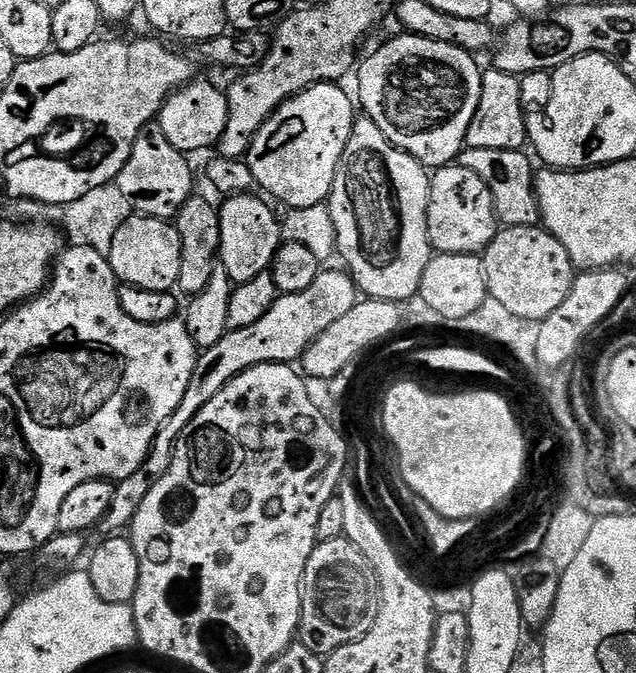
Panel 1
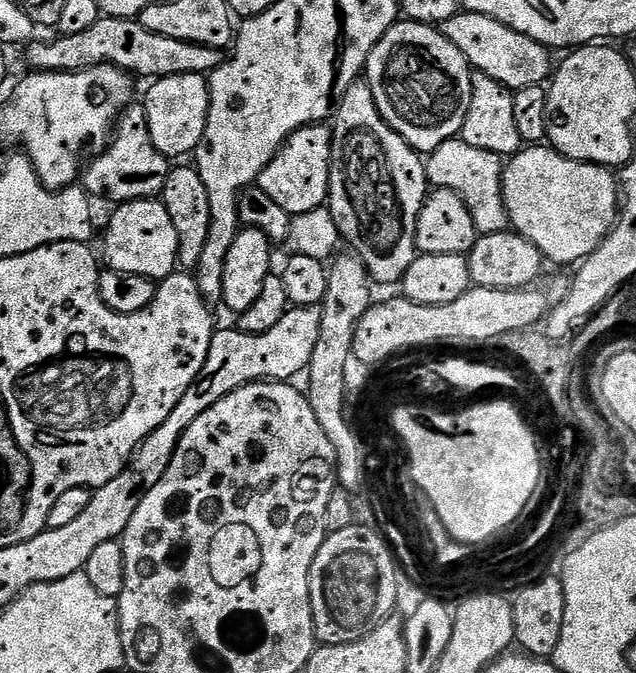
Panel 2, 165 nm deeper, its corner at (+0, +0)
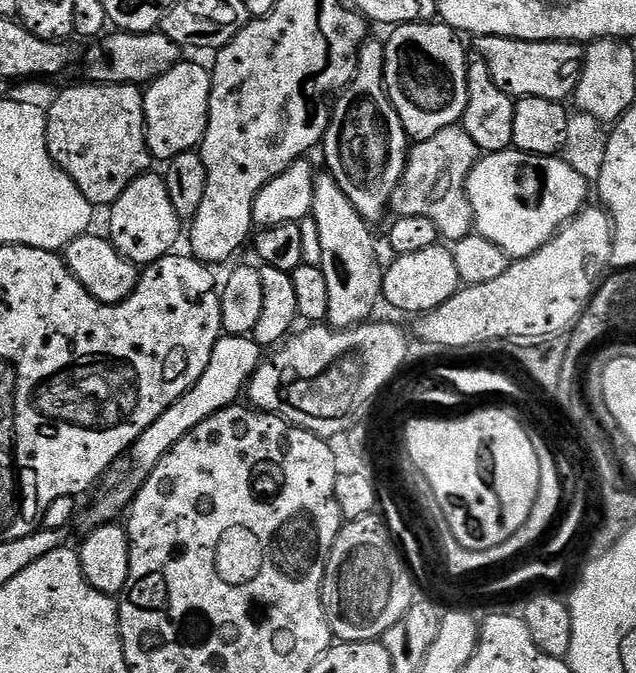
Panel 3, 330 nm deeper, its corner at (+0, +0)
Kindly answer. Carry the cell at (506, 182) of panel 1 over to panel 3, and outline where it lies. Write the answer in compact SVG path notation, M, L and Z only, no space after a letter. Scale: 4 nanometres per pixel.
M451 124L446 130L438 130L438 134L434 134L430 138L415 141L411 145L408 160L404 164L402 178L392 195L391 211L393 213L396 211L397 217L430 218L430 222L434 222L437 233L443 239L445 236L449 240L448 242L455 242L473 235L472 207L468 201L468 175L471 174L472 168L481 155L480 148L474 146L474 138L470 138L470 134L466 134L466 130L460 124Z

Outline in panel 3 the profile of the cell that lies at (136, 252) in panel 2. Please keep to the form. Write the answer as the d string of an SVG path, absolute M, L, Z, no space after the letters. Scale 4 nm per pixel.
M145 174L139 176L121 196L110 206L106 235L114 247L128 260L138 266L147 266L161 260L173 251L176 239L180 236L182 221L170 202L163 175Z

